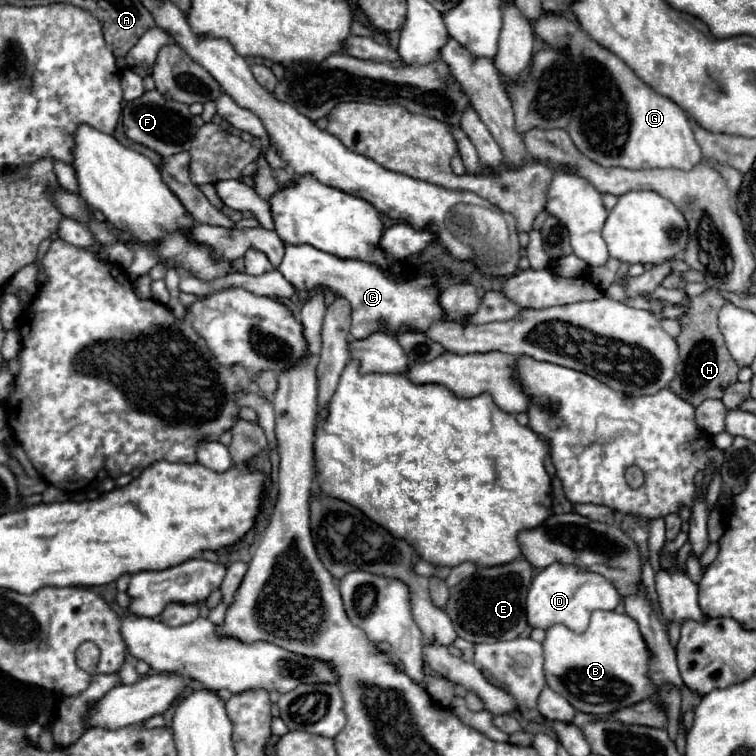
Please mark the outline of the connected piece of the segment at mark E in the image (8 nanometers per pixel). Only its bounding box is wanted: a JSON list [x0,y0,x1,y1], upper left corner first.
[445,558,533,644]

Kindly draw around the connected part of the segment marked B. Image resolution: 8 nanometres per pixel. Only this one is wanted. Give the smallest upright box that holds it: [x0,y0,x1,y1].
[545,610,657,716]

